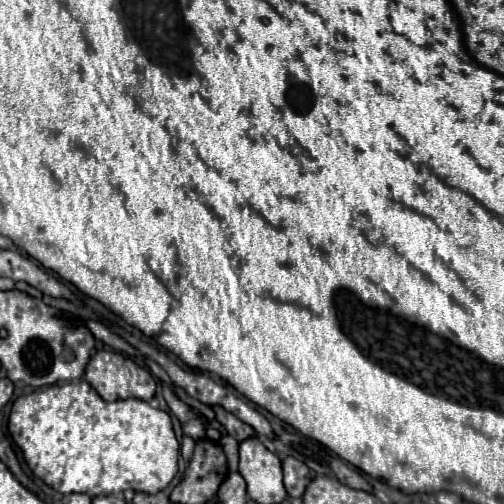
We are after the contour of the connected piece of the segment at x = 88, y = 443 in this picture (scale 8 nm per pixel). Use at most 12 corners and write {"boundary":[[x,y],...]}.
{"boundary":[[85,380],[19,396],[9,434],[61,494],[157,494],[171,416]]}

